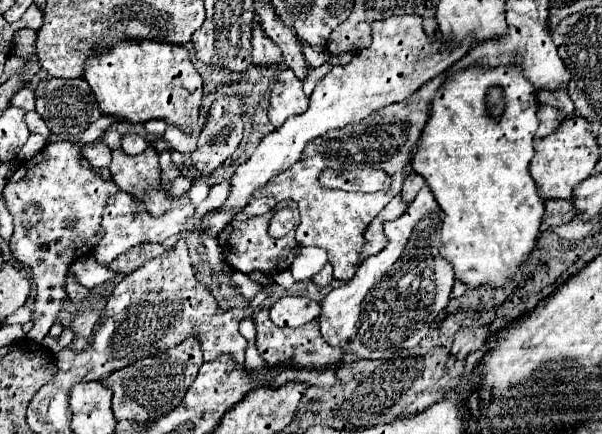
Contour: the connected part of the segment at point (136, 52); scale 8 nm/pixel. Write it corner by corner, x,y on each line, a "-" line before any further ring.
127,40
113,46
111,52
85,62
83,76
103,114
115,116
129,124
145,124
147,120
165,120
177,128
193,130
201,112
203,82
189,58
185,46
153,42
153,40

